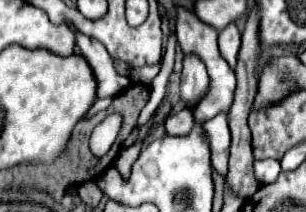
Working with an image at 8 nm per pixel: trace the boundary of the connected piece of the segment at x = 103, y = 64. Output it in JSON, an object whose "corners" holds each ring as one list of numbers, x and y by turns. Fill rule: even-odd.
{"corners":[[79,34,79,42,77,42,79,50,83,52,83,58,87,60,93,78,97,82,97,98,107,98,113,94,119,94,119,90,123,90,125,86,131,84,131,80,127,76,121,76,115,72,113,66,113,58,107,54,105,46,101,46,97,40]]}

